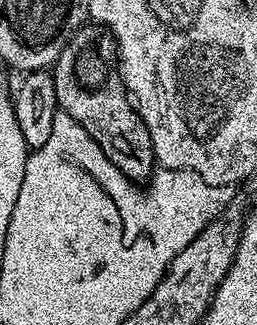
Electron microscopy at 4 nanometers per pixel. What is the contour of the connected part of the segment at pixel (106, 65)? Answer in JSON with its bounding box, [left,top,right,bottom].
[52,22,155,182]

